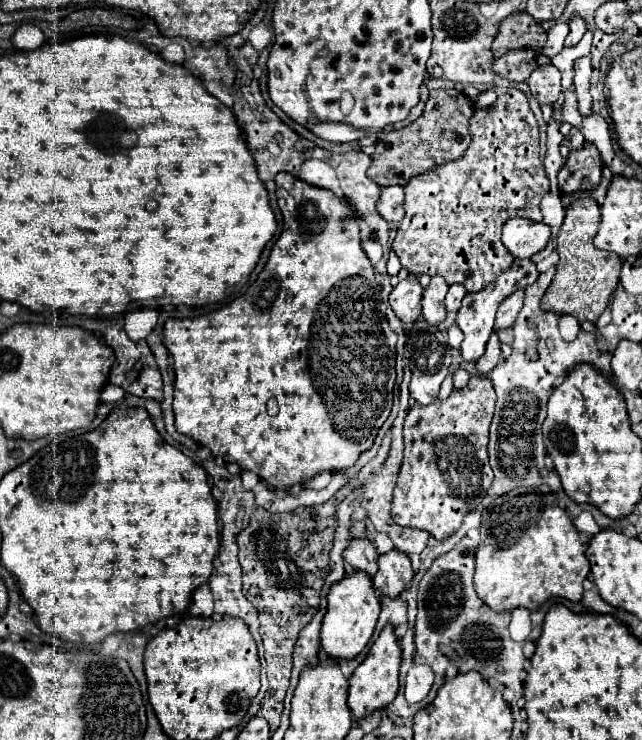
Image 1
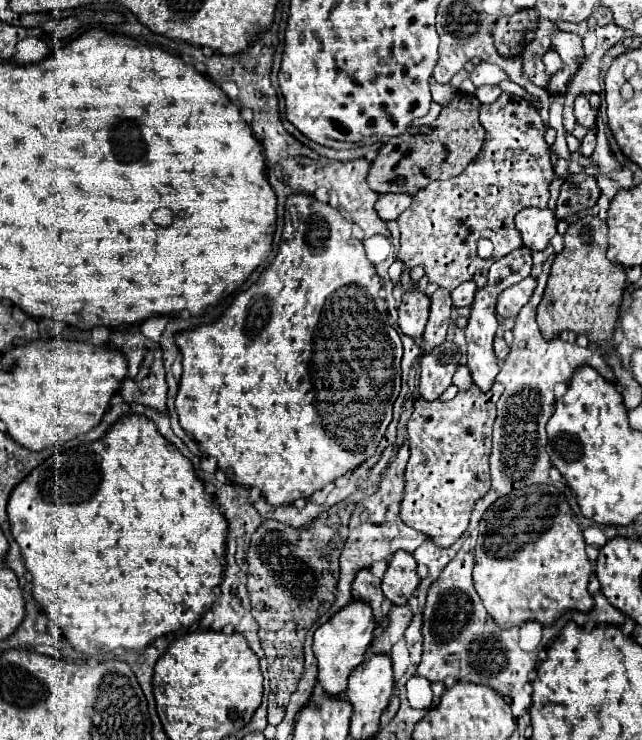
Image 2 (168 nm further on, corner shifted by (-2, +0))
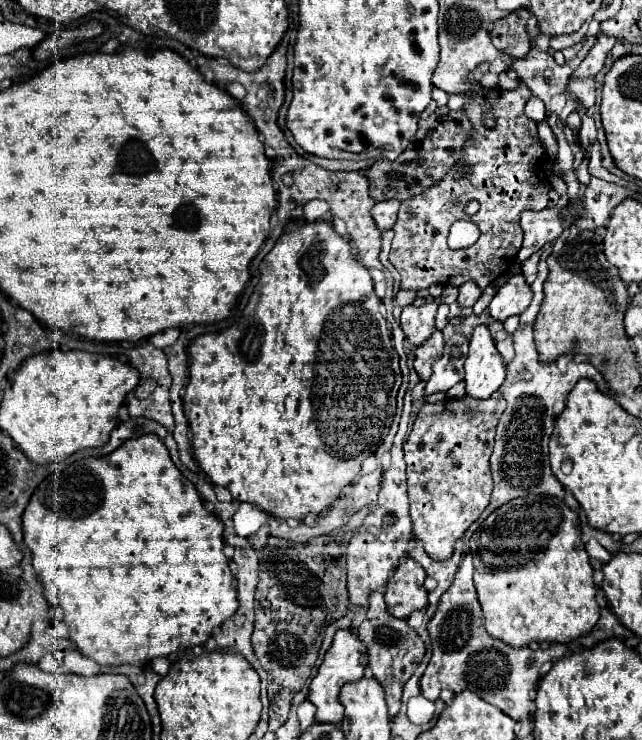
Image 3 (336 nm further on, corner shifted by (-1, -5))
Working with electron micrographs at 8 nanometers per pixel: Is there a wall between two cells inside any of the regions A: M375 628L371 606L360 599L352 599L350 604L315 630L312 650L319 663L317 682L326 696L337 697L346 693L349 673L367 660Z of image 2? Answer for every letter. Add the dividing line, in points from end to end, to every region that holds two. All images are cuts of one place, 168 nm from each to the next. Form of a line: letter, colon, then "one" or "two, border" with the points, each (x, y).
A: one

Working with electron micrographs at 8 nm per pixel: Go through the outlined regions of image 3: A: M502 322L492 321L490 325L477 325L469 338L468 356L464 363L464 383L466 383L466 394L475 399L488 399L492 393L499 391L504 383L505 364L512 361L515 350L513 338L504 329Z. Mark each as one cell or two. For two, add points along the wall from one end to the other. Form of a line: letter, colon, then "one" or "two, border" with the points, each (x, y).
A: two, border (487, 326), (495, 349), (501, 356), (504, 364)

